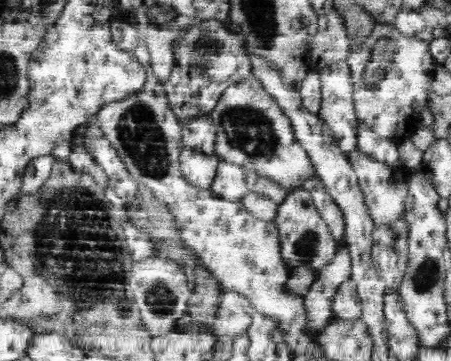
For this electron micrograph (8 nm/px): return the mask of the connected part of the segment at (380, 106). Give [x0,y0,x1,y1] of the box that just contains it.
[346,22,433,141]

